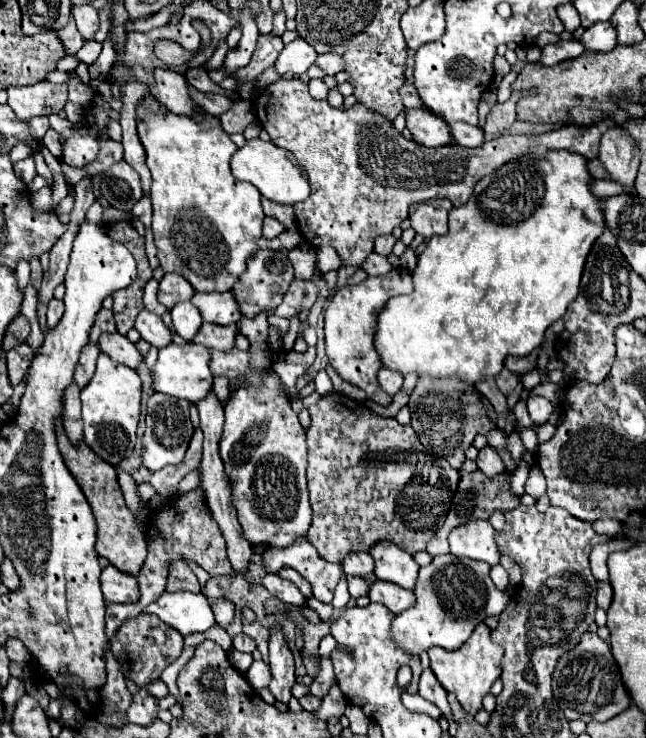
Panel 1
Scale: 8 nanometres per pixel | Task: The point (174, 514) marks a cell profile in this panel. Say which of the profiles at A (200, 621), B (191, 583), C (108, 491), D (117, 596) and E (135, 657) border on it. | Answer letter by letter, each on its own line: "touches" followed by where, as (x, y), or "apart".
A: touches (154, 601)
B: touches (168, 571)
C: touches (147, 552)
D: touches (129, 602)
E: touches (125, 621)

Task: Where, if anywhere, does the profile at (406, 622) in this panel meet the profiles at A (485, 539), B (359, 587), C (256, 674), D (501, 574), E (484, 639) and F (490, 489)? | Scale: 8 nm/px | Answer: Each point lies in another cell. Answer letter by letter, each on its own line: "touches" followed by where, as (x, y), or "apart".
A: touches (471, 558)
B: apart
C: apart
D: touches (494, 583)
E: touches (459, 647)
F: touches (440, 554)

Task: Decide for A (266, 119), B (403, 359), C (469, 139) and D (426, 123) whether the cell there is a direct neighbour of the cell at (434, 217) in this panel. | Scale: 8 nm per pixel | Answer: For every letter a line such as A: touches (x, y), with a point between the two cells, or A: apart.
A: touches (429, 199)
B: touches (447, 227)
C: apart
D: apart

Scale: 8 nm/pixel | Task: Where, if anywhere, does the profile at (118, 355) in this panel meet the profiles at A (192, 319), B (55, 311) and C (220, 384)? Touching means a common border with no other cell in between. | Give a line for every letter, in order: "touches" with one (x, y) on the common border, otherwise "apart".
A: apart
B: apart
C: apart

